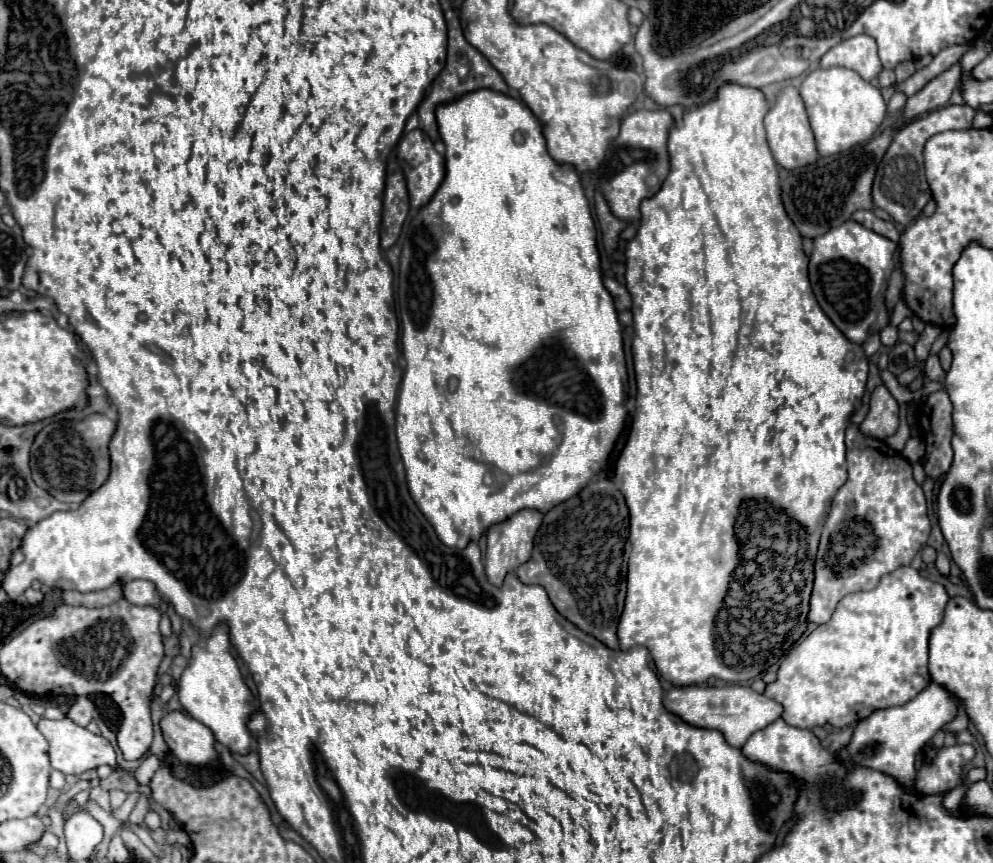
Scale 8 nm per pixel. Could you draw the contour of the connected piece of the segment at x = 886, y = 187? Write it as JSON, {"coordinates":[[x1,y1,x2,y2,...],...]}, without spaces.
{"coordinates":[[950,105,938,111,932,111,928,115,922,115,920,119,904,125,892,139,892,145,888,147,876,179,874,179,874,187,872,187,872,199,874,205,884,209,896,223,908,225,912,223,924,209,924,205,932,199,930,187,926,183,924,177,924,161,922,161,922,149,926,145,926,141,942,131,950,131,950,129,972,129,972,121,974,121,976,111,968,105]]}

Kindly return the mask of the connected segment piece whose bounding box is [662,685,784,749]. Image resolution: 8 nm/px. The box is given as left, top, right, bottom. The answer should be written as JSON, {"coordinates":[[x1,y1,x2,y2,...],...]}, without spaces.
{"coordinates":[[724,685,724,687,672,687,670,691,664,693,662,703,668,713,680,717,684,723,700,729,716,729,724,735,726,743,742,749,746,739,774,723,782,713,784,707,766,695,756,693,750,687,744,685]]}

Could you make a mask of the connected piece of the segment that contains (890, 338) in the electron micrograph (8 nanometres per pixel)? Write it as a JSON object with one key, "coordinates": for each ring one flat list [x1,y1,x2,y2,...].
{"coordinates":[[886,325,882,331,880,331,880,339,882,339,882,345,886,347,892,347,898,339,898,329,894,325]]}

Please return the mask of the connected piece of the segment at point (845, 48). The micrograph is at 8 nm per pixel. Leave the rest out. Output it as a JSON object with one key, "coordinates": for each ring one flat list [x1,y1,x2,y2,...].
{"coordinates":[[856,35,856,37,844,39,836,47,832,47,820,59,820,67,832,67,832,65,848,67,848,69,860,73,860,77,866,81,876,79,882,71,876,41,870,35]]}

